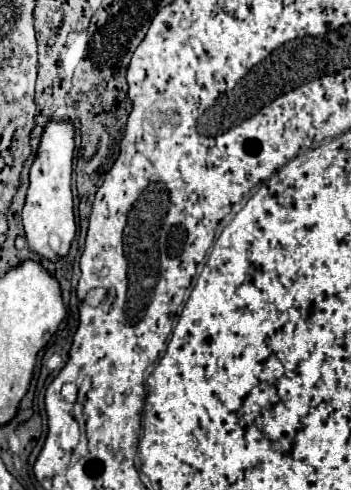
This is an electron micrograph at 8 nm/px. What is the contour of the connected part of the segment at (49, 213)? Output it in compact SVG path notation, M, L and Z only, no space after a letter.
M69 119L65 121L47 121L43 127L43 135L35 153L35 161L29 169L29 189L23 205L23 227L29 241L29 247L57 261L69 253L71 241L75 239L75 215L73 215L73 149L75 149L75 127Z

